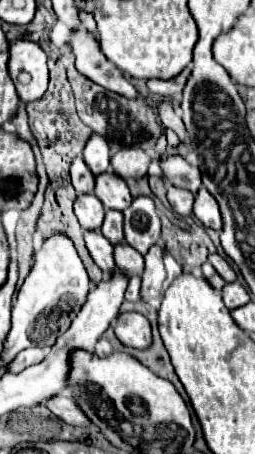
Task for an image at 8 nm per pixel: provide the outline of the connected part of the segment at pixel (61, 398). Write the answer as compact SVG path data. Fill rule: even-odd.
M60 393L60 395L56 395L56 397L48 397L48 399L44 401L44 405L46 405L58 419L62 419L62 421L66 421L66 423L70 423L70 425L90 425L90 421L82 417L82 413L80 413L78 405L74 403L74 399L68 397L68 395L62 395L62 393Z

